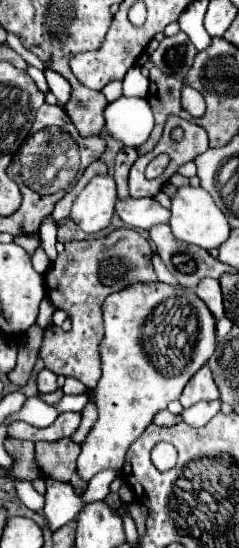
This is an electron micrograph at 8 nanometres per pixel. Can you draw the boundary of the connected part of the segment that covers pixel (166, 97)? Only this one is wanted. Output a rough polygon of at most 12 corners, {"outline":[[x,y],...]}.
{"outline":[[151,67],[151,137],[137,149],[151,151],[169,115],[195,123],[181,107],[181,79]]}

